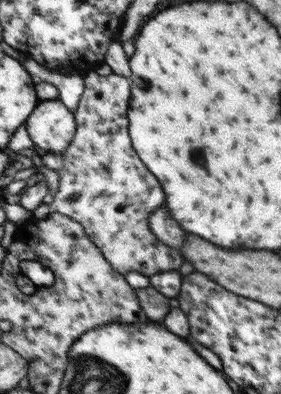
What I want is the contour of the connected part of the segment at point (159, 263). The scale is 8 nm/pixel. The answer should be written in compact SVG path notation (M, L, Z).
M90 72L84 77L84 90L78 99L73 112L76 120L75 139L63 152L64 164L57 172L59 190L54 200L44 208L36 209L34 218L41 219L42 213L60 212L70 216L82 226L86 236L105 256L106 262L124 276L126 272L138 272L148 278L166 271L177 271L182 258L178 250L162 244L149 228L149 214L158 207L164 206L164 192L154 175L138 158L132 147L128 126L128 110L130 107L130 81L125 76L110 74L99 76L98 72Z

